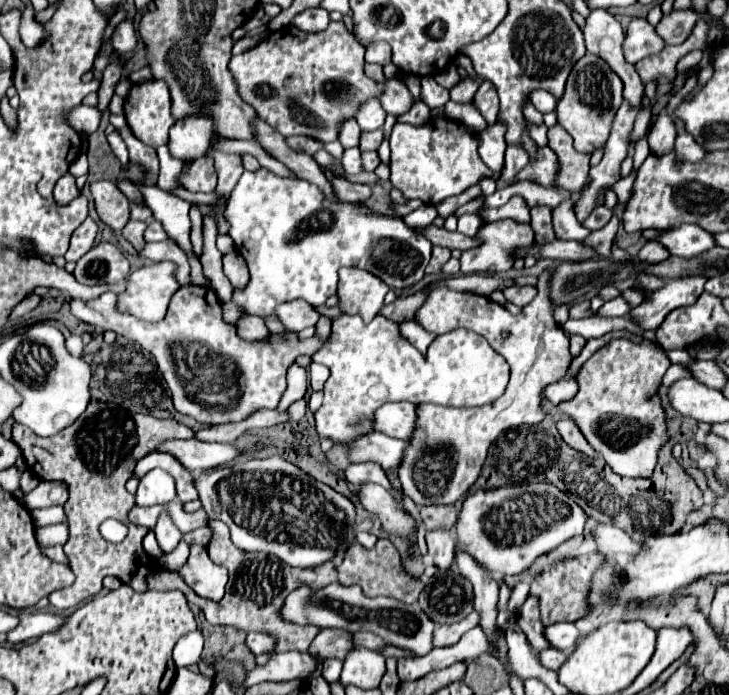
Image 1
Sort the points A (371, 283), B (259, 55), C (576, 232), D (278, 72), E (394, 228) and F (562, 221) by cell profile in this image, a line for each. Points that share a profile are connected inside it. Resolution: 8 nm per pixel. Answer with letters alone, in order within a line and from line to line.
A
B D
C F
E

